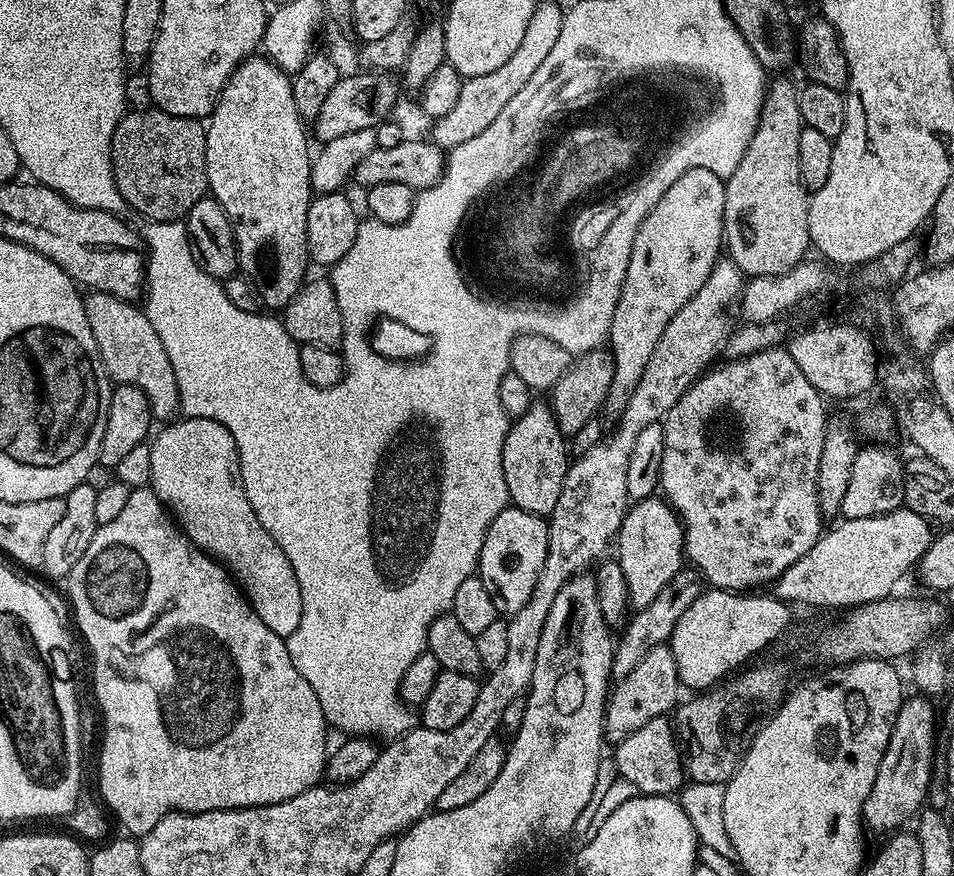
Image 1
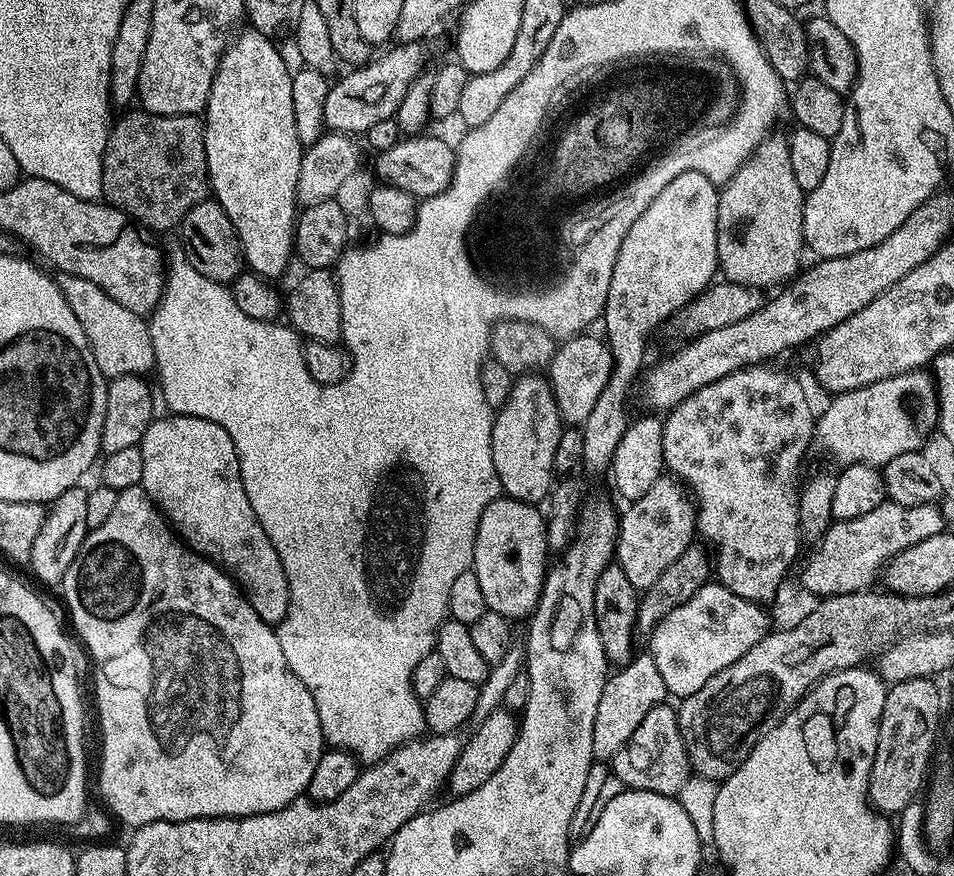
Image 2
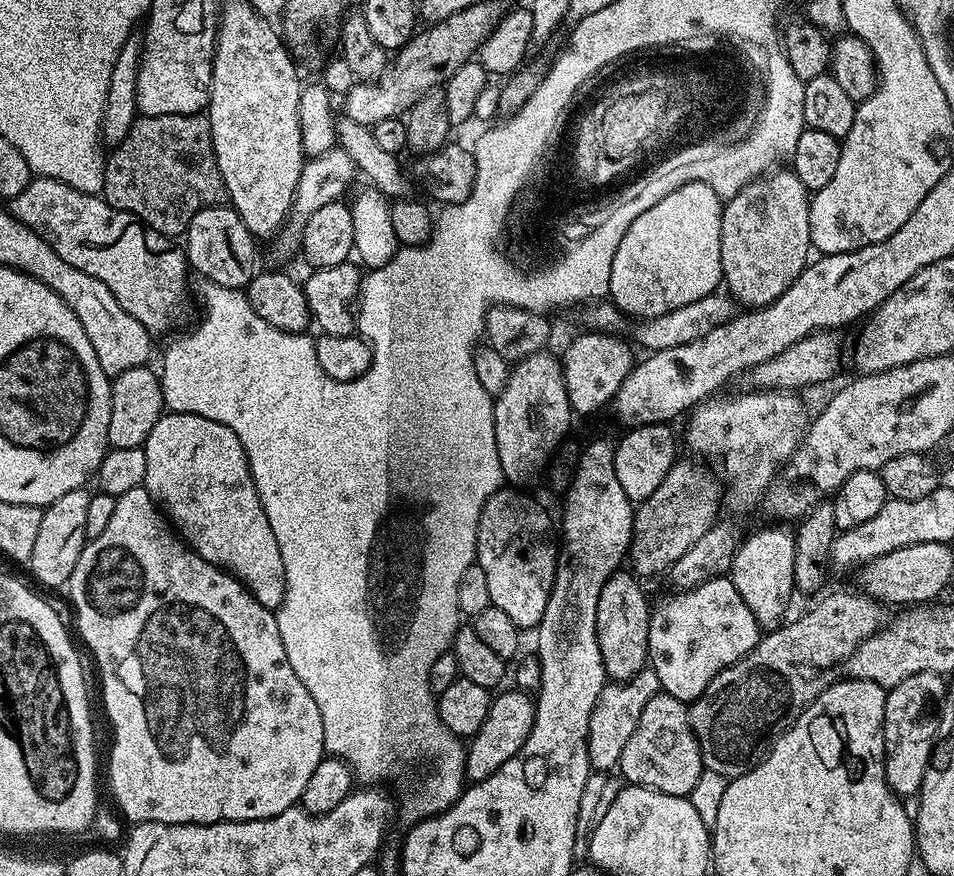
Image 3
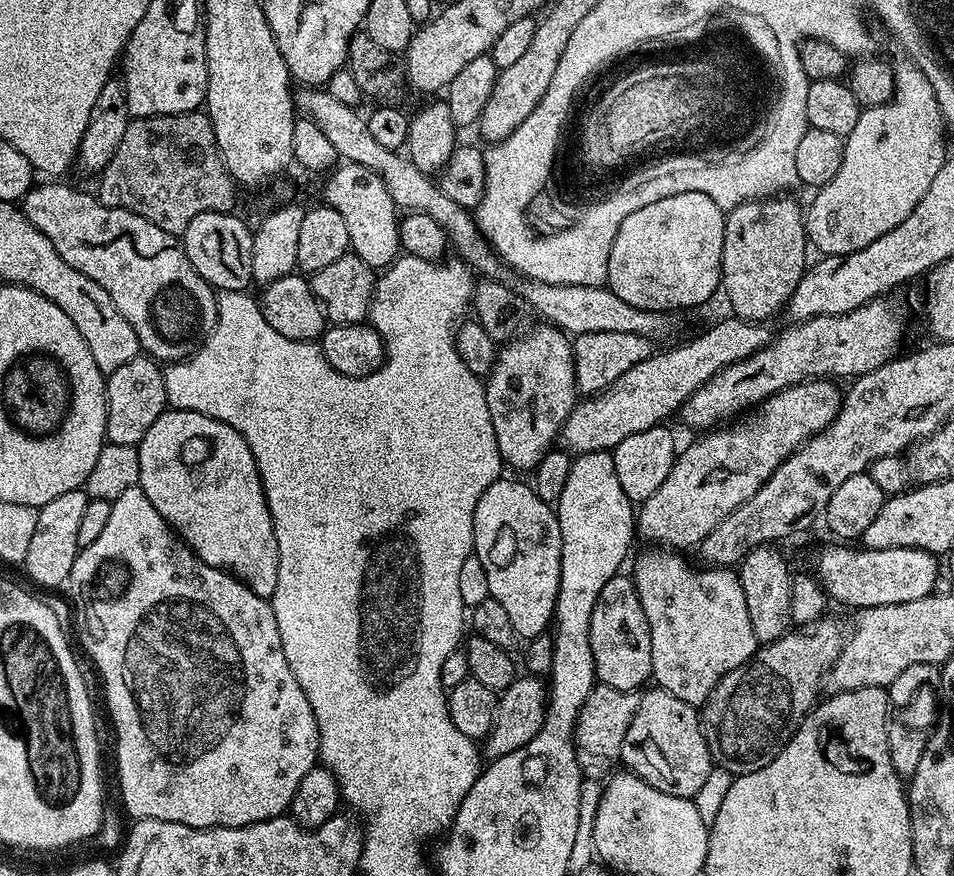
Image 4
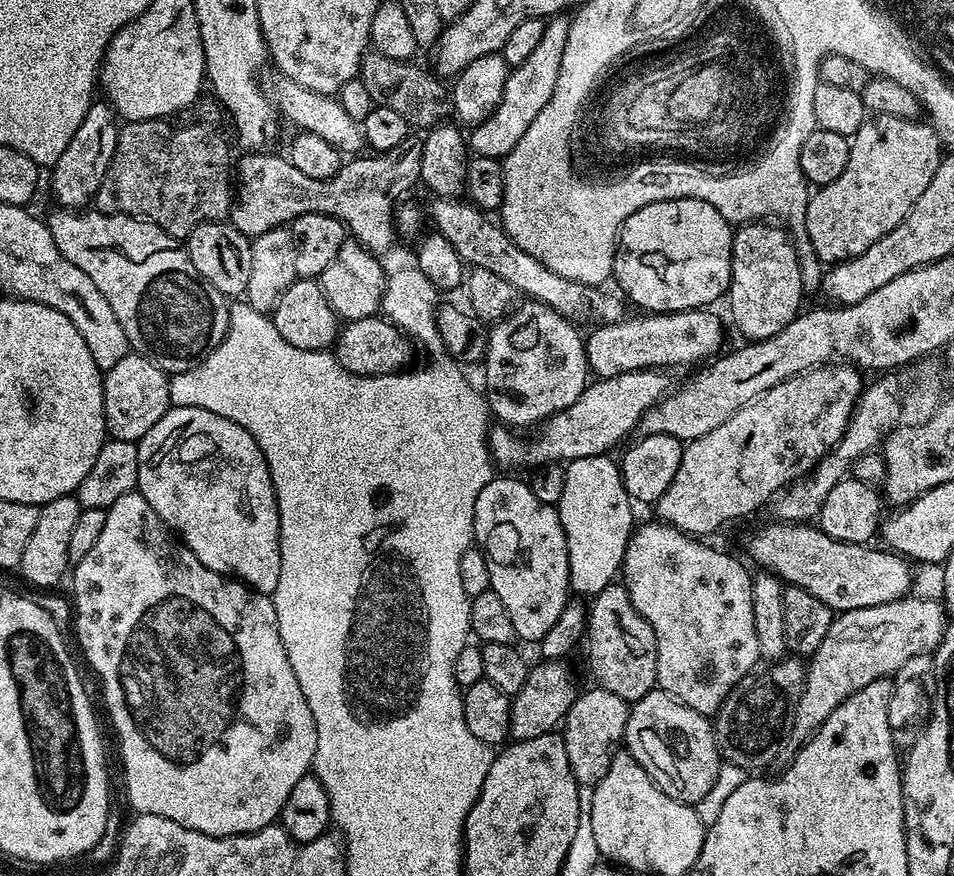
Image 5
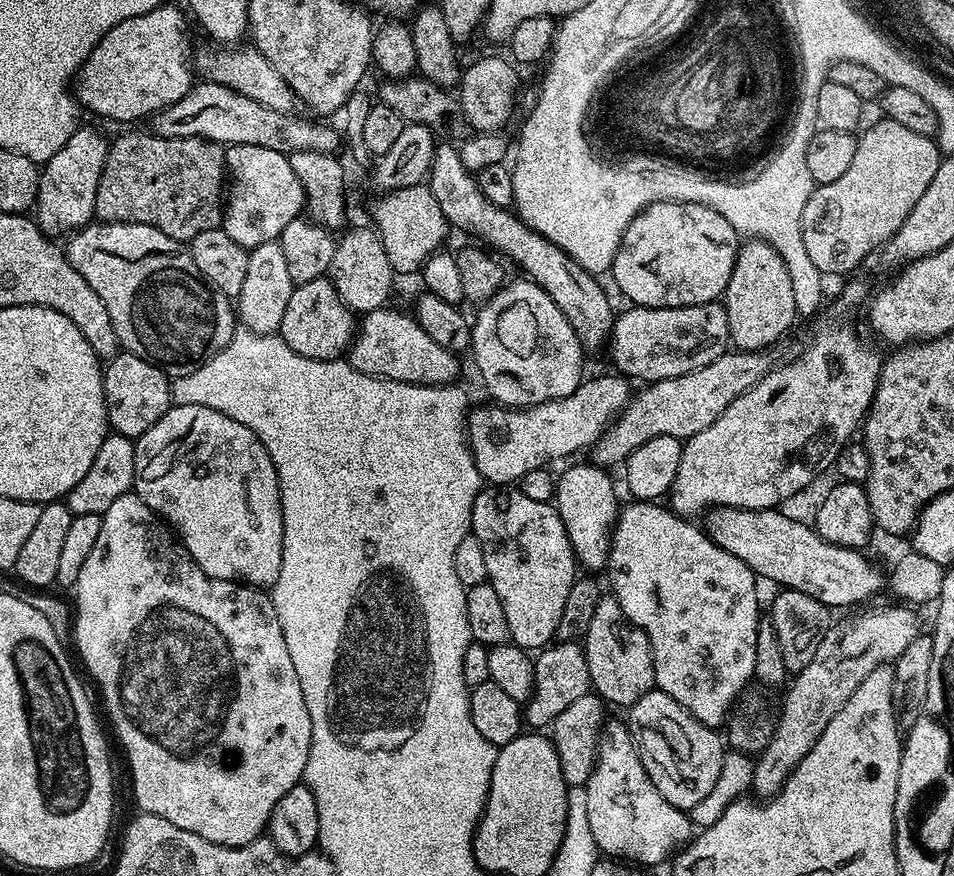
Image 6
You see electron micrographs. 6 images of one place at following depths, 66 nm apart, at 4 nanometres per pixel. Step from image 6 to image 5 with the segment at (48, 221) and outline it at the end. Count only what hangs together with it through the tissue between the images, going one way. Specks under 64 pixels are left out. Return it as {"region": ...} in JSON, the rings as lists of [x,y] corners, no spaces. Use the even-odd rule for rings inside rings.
{"region":[[[94,102],[90,110],[86,110],[86,118],[82,118],[82,126],[74,130],[74,138],[70,138],[70,146],[62,150],[56,164],[51,165],[52,192],[61,209],[84,210],[89,207],[95,197],[98,186],[102,186],[102,178],[114,158],[114,150],[118,142],[121,125],[111,104]]]}

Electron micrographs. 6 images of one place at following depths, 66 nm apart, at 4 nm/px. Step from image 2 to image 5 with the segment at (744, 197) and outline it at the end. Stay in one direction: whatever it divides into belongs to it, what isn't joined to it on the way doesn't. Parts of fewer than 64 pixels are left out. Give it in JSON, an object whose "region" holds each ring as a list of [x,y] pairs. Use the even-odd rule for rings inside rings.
{"region":[[[772,222],[739,225],[732,234],[732,273],[726,301],[732,320],[745,341],[765,340],[799,316],[800,299],[806,295],[800,263],[792,237]]]}

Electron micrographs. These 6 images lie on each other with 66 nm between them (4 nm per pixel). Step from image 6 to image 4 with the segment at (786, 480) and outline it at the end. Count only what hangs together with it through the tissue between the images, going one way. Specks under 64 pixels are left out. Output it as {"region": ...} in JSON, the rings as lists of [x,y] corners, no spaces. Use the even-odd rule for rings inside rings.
{"region":[[[828,378],[806,380],[802,384],[795,384],[786,390],[774,393],[759,405],[757,412],[760,413],[757,416],[736,422],[741,424],[733,423],[731,426],[724,426],[701,435],[704,436],[701,440],[694,441],[685,452],[683,449],[677,455],[670,474],[666,474],[666,482],[662,482],[662,486],[658,486],[658,490],[654,490],[654,494],[650,494],[650,498],[646,498],[639,505],[639,535],[641,532],[652,543],[649,545],[663,546],[668,550],[695,549],[704,541],[706,534],[710,534],[710,530],[714,530],[714,526],[722,522],[722,518],[738,510],[742,502],[754,498],[754,494],[758,494],[760,487],[782,466],[784,460],[803,447],[811,436],[826,430],[830,422],[834,422],[842,399],[842,388],[836,384],[839,383]]]}

